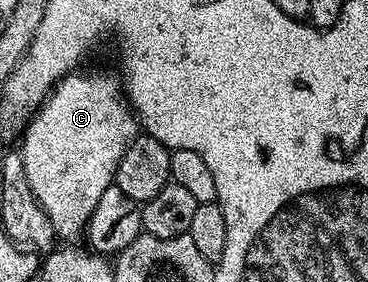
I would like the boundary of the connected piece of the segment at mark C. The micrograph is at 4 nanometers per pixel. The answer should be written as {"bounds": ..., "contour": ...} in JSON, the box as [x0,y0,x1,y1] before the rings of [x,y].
{"bounds":[20,70,140,241],"contour":[[[82,70],[54,84],[53,91],[27,122],[20,144],[24,177],[28,177],[36,201],[48,213],[48,221],[52,221],[62,241],[78,241],[85,236],[92,209],[104,197],[104,189],[114,186],[120,157],[140,133],[121,78],[106,71]]]}

